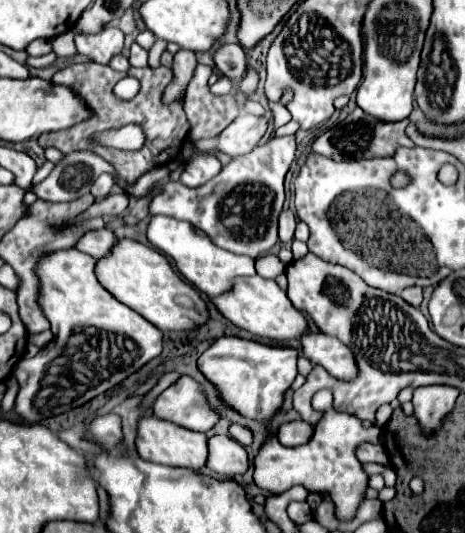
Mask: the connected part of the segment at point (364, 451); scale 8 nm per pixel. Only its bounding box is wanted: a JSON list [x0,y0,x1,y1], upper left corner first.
[357,442,389,466]

